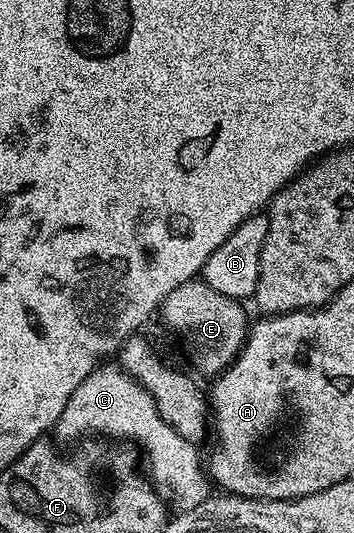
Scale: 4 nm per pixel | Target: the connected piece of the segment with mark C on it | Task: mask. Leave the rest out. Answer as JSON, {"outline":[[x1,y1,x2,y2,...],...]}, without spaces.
{"outline":[[110,362,103,363,101,366,92,370,92,374,88,374,88,378,84,378,84,382,80,382,80,386,76,386,76,391,72,393,72,398,68,398,68,406,64,406,64,414,60,414,58,423,52,429,53,435,58,435,59,441,74,440,81,441,83,438,93,437,99,432,99,437,109,438,114,442,128,442,131,440,134,444,142,447,142,452,146,455,144,464,150,467,148,471,149,479,152,481,159,496,165,498,171,505,182,504,178,506,186,506,199,504,208,499,212,495,212,484,208,479,204,466,198,462,198,452,193,443,184,439,180,434,176,434,168,422,164,422,164,418,160,414,160,410,156,410,156,401,152,398,152,394,148,394,148,390,144,390,128,375,123,372,121,367,110,365]]}

